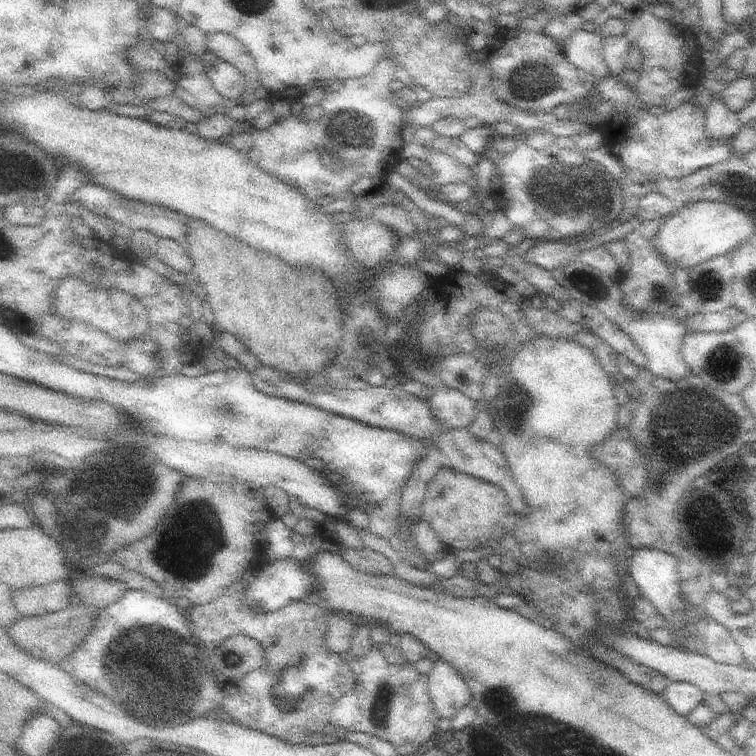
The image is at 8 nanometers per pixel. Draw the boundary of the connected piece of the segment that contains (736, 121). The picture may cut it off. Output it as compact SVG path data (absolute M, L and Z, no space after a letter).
M720 93L713 96L710 106L706 109L706 130L708 134L720 142L728 136L736 136L743 127L739 113L726 106L726 102L720 98Z

